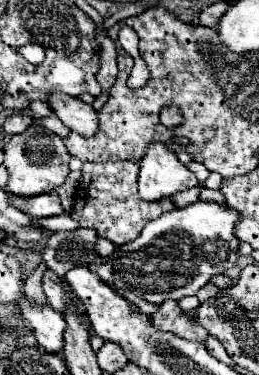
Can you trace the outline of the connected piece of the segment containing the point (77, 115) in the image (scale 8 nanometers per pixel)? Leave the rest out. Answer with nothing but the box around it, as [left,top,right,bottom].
[48,93,98,137]

